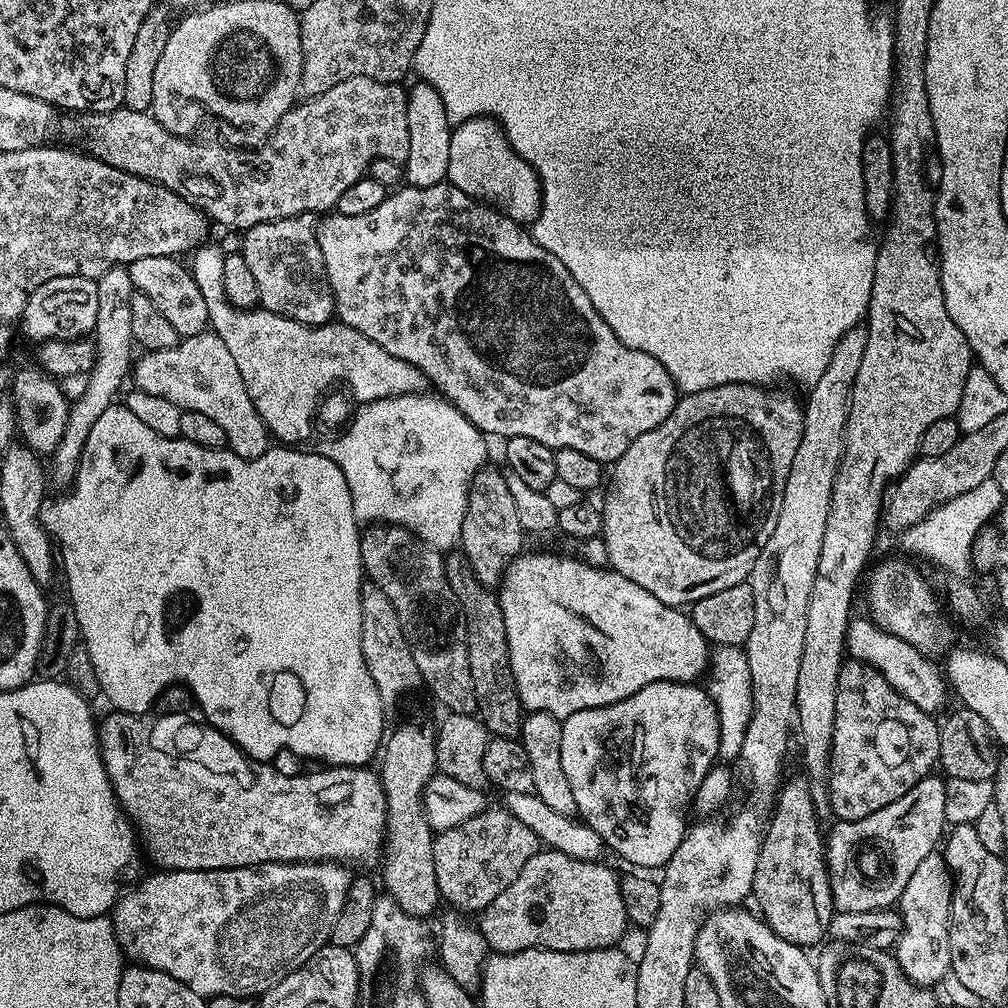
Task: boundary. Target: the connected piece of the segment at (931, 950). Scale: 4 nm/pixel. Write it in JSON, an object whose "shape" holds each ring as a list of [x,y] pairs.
{"shape":[[[939,851],[932,852],[914,870],[906,890],[902,890],[898,901],[898,911],[903,920],[903,932],[896,940],[894,955],[904,975],[921,986],[936,986],[949,975],[950,934],[948,919],[952,906],[952,873]]]}

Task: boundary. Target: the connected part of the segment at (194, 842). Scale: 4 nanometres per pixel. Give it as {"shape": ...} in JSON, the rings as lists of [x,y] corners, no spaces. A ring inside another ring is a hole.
{"shape":[[[173,711],[153,719],[152,728],[150,728],[150,745],[156,750],[164,751],[164,742],[168,740],[178,740],[178,752],[189,763],[190,761],[198,764],[197,768],[190,768],[190,764],[184,762],[180,767],[174,768],[174,764],[168,764],[168,772],[156,772],[148,782],[136,782],[142,778],[134,776],[134,768],[126,764],[129,758],[114,756],[114,734],[100,741],[100,752],[103,754],[104,769],[107,770],[108,777],[111,780],[112,788],[115,791],[116,800],[119,802],[121,811],[135,824],[138,829],[143,847],[144,844],[157,863],[156,866],[164,870],[186,869],[234,869],[249,868],[255,864],[277,864],[286,862],[287,864],[299,862],[301,860],[335,860],[337,862],[349,862],[348,860],[357,860],[360,864],[372,864],[381,859],[382,849],[386,844],[386,829],[388,826],[388,806],[386,804],[386,794],[384,787],[380,785],[379,775],[371,767],[363,768],[337,768],[335,766],[321,767],[321,772],[301,771],[299,776],[286,774],[279,767],[263,760],[252,760],[249,756],[243,755],[241,748],[230,738],[218,732],[212,724],[198,720],[198,722],[188,718],[184,712]]]}

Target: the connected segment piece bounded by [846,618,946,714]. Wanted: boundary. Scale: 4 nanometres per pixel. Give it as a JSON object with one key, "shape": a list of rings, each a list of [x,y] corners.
{"shape":[[[853,618],[848,621],[848,635],[846,637],[846,652],[849,657],[864,661],[865,664],[874,666],[883,674],[888,682],[894,686],[914,706],[929,714],[943,713],[944,688],[946,692],[946,676],[935,664],[935,659],[929,658],[925,653],[919,652],[910,642],[898,638],[894,634],[885,632],[871,619],[859,620]]]}

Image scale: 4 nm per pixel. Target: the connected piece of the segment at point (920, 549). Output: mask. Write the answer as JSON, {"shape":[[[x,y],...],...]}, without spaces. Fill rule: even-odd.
{"shape":[[[995,482],[976,486],[974,490],[932,509],[932,513],[924,520],[919,520],[913,528],[904,529],[902,539],[910,551],[934,560],[944,568],[952,568],[955,564],[964,568],[972,560],[972,545],[976,542],[976,533],[991,521],[988,520],[991,516],[993,519],[999,513],[1005,502],[1006,498]]]}

